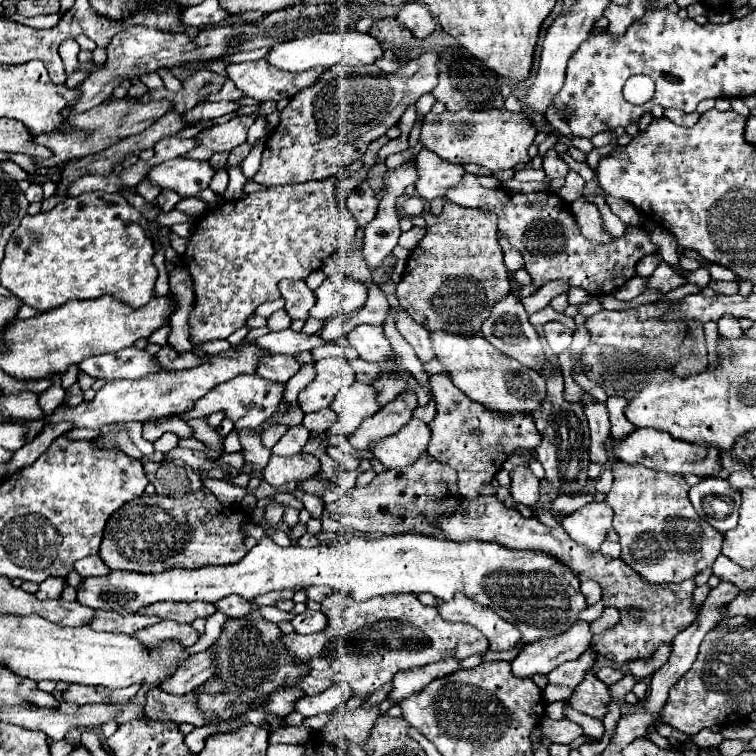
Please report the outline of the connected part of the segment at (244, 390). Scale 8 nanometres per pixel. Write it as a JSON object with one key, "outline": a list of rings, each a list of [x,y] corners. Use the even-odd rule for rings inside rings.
{"outline":[[[251,374],[251,376],[237,376],[229,382],[223,382],[219,386],[215,386],[211,392],[207,392],[201,400],[195,402],[193,410],[181,414],[183,420],[187,418],[201,418],[201,416],[209,416],[217,410],[223,410],[227,418],[233,420],[235,428],[223,439],[223,446],[226,453],[239,452],[241,448],[239,436],[237,434],[238,429],[243,428],[255,428],[259,426],[263,420],[267,420],[275,408],[279,406],[279,400],[283,398],[283,386],[281,384],[273,384],[269,380],[261,380],[259,376]]]}

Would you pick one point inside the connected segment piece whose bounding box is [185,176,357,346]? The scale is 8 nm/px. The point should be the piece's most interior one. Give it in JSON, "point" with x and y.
{"point":[240,251]}

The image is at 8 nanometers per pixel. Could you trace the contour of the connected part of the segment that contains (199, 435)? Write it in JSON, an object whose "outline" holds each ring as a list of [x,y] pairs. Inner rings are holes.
{"outline":[[[207,418],[203,420],[187,420],[187,424],[193,428],[193,436],[197,440],[201,440],[207,448],[211,448],[213,452],[221,450],[221,438],[215,434],[215,430],[207,424]]]}

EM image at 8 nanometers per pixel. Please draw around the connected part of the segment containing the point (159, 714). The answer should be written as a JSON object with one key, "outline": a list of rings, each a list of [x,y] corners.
{"outline":[[[157,686],[147,694],[145,710],[147,710],[147,716],[153,721],[183,724],[183,722],[189,722],[189,716],[187,716],[189,704],[197,704],[197,700],[191,694],[171,696]]]}

